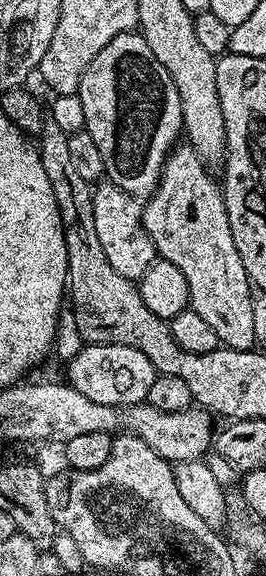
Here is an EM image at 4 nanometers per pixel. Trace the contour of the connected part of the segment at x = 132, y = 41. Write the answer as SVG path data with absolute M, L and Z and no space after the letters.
M141 32L116 35L116 39L112 39L112 43L108 43L108 47L104 47L104 51L100 51L92 63L88 63L77 94L84 107L86 130L92 139L96 139L96 147L100 147L100 156L106 168L105 176L116 187L128 191L134 197L149 198L162 179L166 156L182 133L182 112L180 95L176 95L176 87L168 71L164 71L160 59L152 55L152 47L148 47Z

